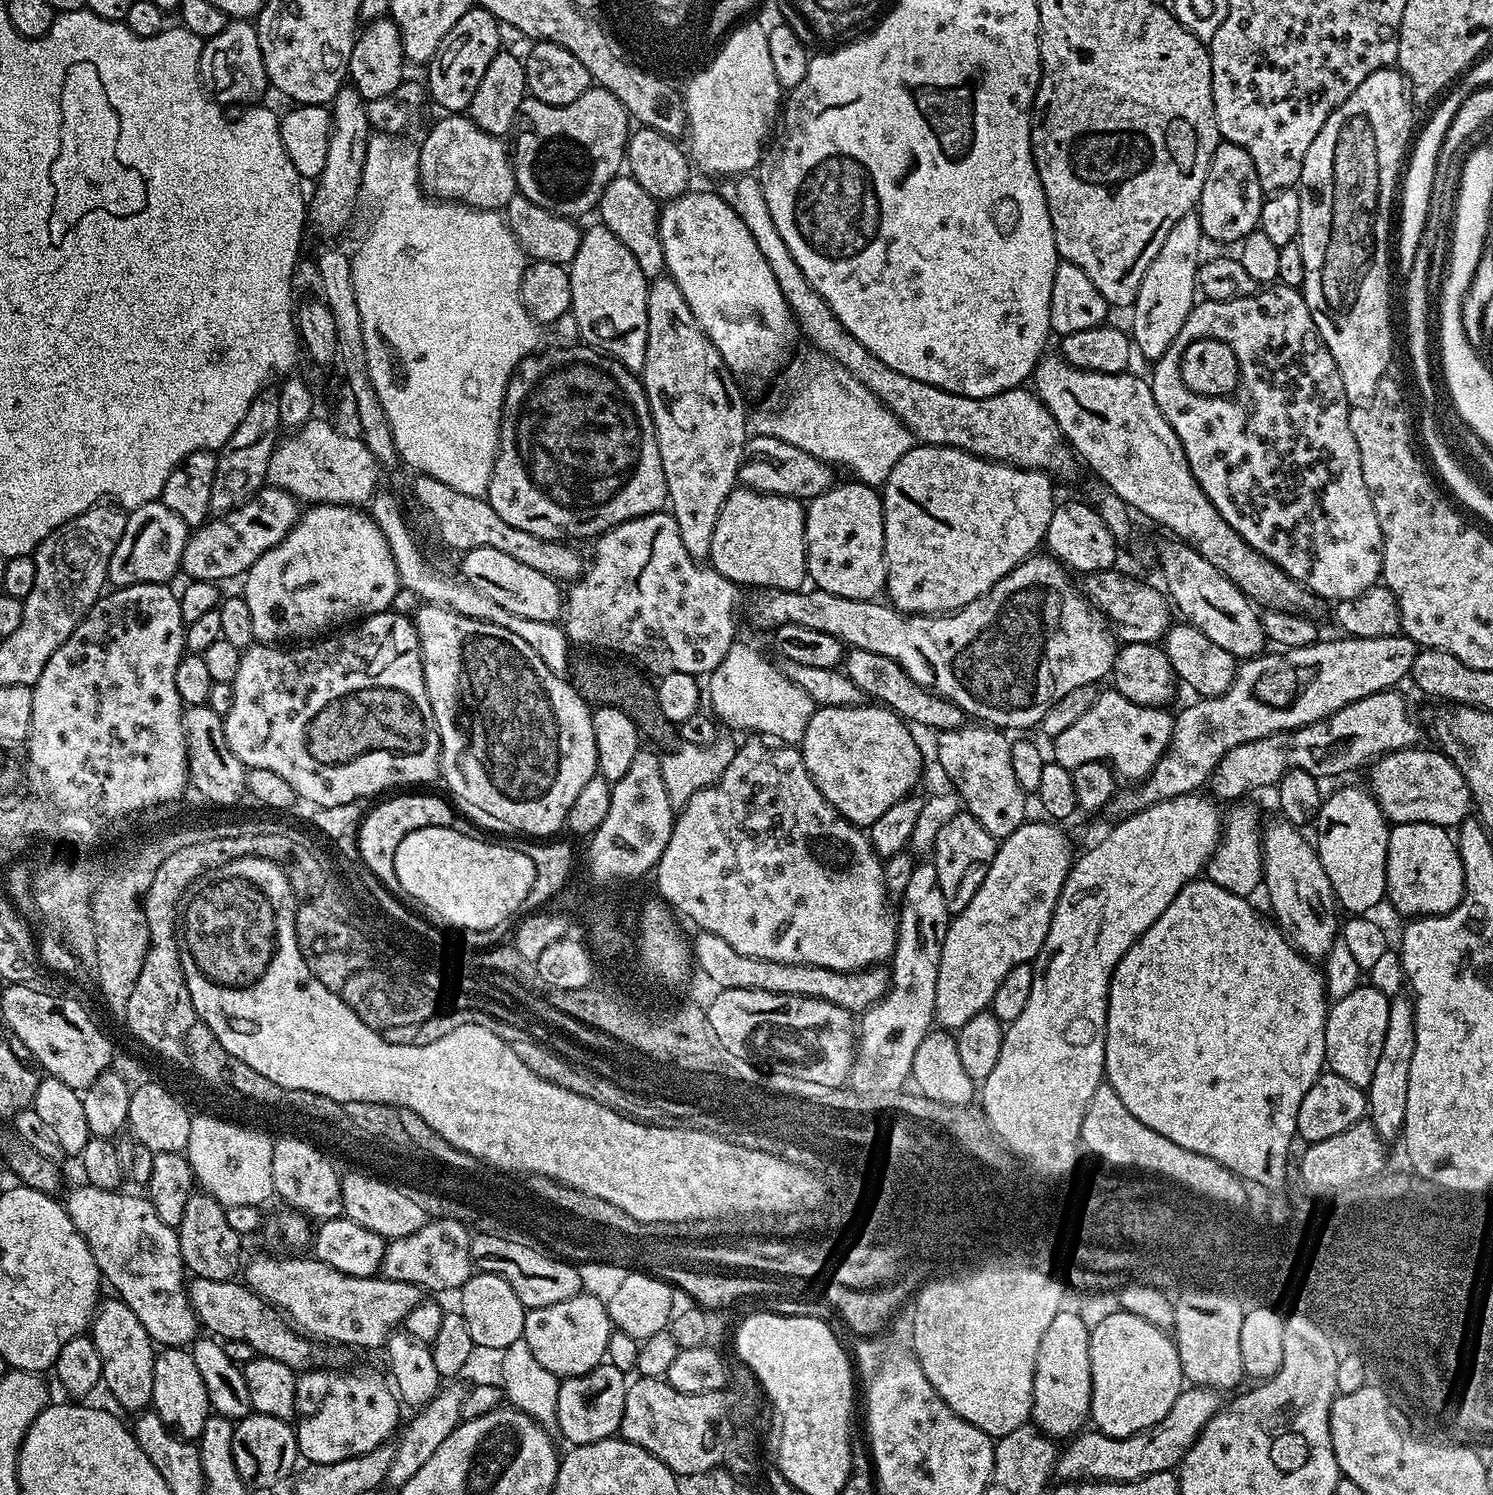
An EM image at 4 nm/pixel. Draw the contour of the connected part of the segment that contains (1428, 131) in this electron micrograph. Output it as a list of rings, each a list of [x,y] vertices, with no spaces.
[[[1463,93],[1450,95],[1434,112],[1430,120],[1423,126],[1421,132],[1417,133],[1411,145],[1406,165],[1400,180],[1400,191],[1398,198],[1397,226],[1404,240],[1416,242],[1426,227],[1428,201],[1433,193],[1431,188],[1434,182],[1434,172],[1438,164],[1438,154],[1444,148],[1444,134],[1448,132],[1451,124],[1452,112],[1460,108],[1464,99]]]

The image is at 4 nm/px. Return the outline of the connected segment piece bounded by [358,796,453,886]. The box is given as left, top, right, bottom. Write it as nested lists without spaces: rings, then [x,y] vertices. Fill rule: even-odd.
[[[396,796],[393,800],[384,800],[372,813],[369,811],[363,817],[359,826],[360,857],[381,883],[395,885],[394,850],[398,842],[402,842],[405,832],[429,826],[448,826],[452,823],[452,808],[440,796]]]

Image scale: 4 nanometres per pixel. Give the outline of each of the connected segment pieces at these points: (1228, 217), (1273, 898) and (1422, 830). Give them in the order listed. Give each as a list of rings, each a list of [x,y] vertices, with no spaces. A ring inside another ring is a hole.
[[[1221,142],[1214,150],[1198,205],[1200,228],[1205,237],[1209,241],[1221,240],[1224,244],[1235,245],[1257,231],[1261,203],[1262,185],[1256,173],[1254,158],[1250,158],[1242,146]]]
[[[1277,818],[1263,825],[1262,828],[1262,851],[1264,854],[1264,878],[1263,887],[1268,887],[1268,904],[1272,907],[1271,915],[1274,923],[1284,936],[1292,943],[1297,952],[1308,957],[1313,962],[1320,959],[1332,948],[1332,943],[1337,943],[1338,933],[1342,928],[1341,917],[1336,917],[1338,905],[1336,895],[1332,892],[1330,878],[1326,878],[1326,870],[1322,870],[1322,862],[1318,858],[1313,841],[1303,836],[1299,827],[1291,824],[1288,820]]]
[[[1397,824],[1388,834],[1388,853],[1386,854],[1386,893],[1387,903],[1392,903],[1404,918],[1417,916],[1441,916],[1454,910],[1464,897],[1464,867],[1460,850],[1455,839],[1450,837],[1449,829],[1433,824]]]

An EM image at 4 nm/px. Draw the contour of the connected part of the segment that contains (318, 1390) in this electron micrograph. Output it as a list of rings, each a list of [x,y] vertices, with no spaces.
[[[315,1368],[301,1371],[296,1381],[296,1451],[305,1461],[333,1464],[346,1458],[365,1456],[370,1450],[393,1439],[392,1431],[400,1420],[402,1404],[383,1371],[356,1368],[353,1372],[323,1372]]]

